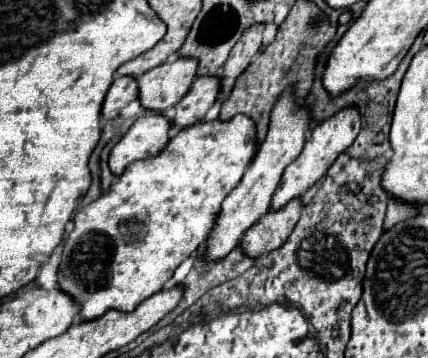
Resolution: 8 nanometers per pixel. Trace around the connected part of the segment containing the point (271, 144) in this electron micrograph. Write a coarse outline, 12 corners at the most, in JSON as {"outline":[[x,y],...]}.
{"outline":[[290,91],[202,249],[222,261],[268,213],[282,171],[300,155],[310,111]]}

